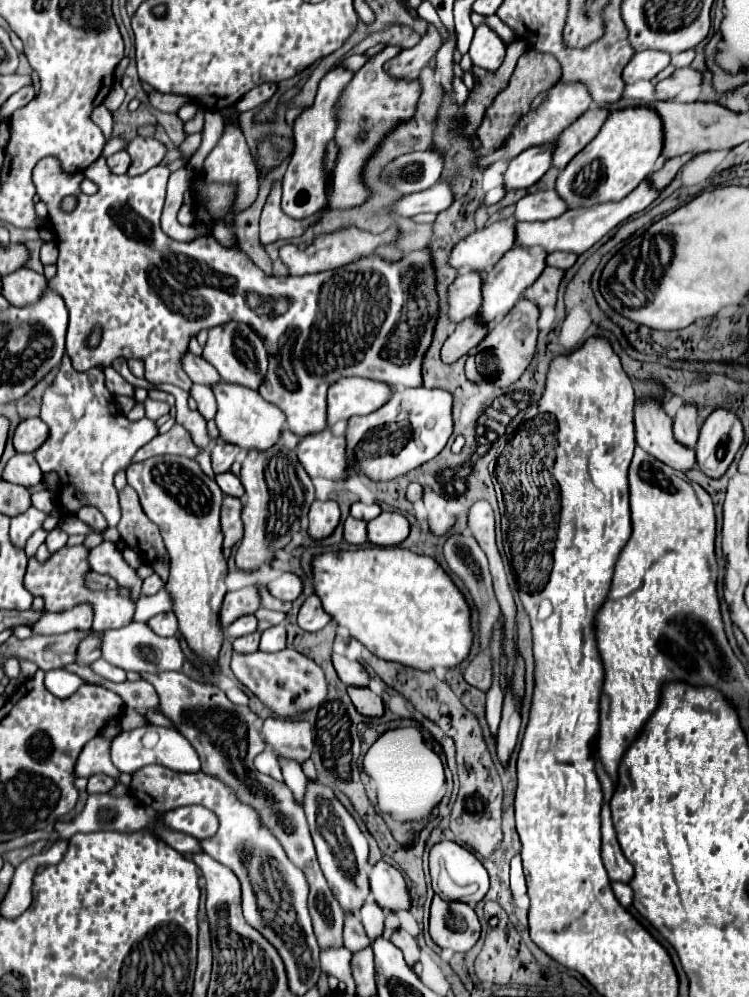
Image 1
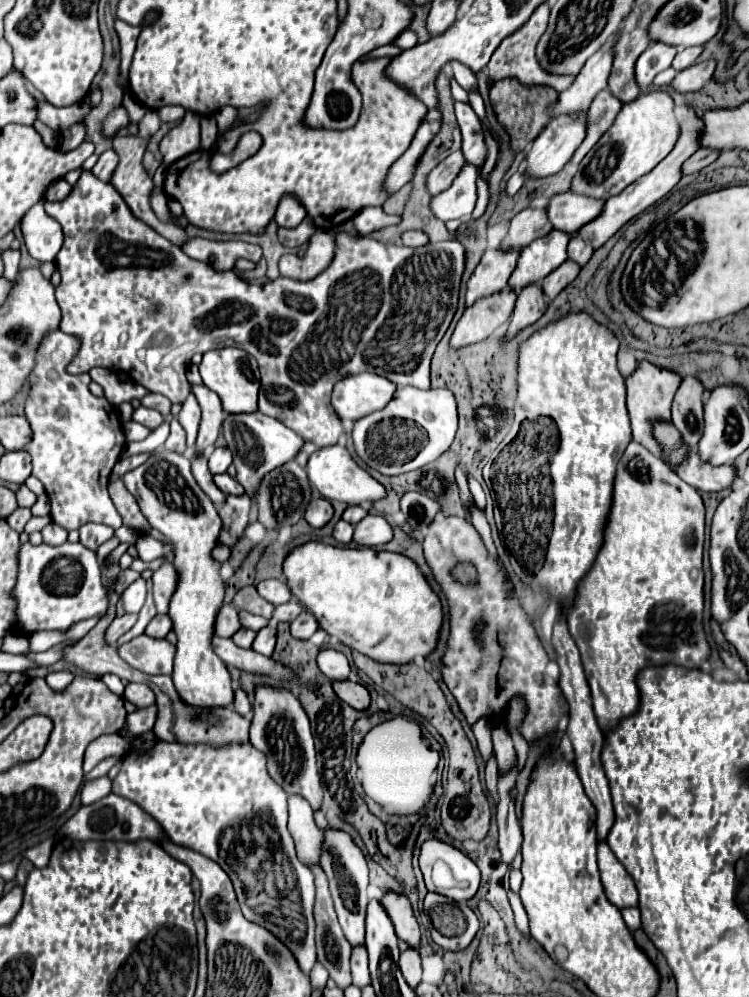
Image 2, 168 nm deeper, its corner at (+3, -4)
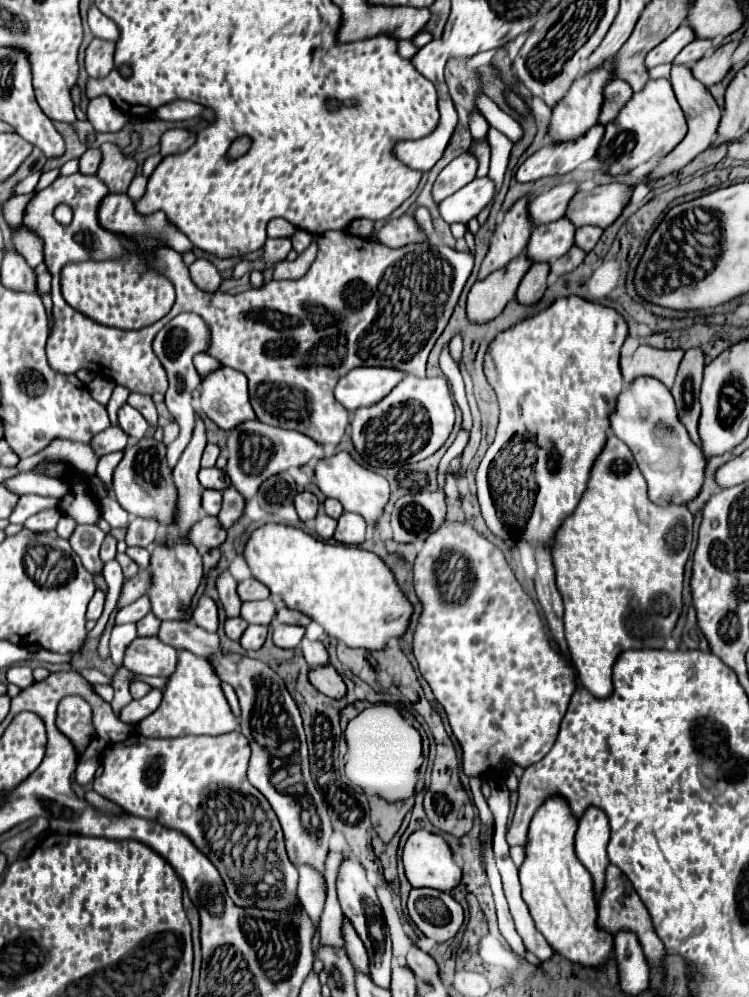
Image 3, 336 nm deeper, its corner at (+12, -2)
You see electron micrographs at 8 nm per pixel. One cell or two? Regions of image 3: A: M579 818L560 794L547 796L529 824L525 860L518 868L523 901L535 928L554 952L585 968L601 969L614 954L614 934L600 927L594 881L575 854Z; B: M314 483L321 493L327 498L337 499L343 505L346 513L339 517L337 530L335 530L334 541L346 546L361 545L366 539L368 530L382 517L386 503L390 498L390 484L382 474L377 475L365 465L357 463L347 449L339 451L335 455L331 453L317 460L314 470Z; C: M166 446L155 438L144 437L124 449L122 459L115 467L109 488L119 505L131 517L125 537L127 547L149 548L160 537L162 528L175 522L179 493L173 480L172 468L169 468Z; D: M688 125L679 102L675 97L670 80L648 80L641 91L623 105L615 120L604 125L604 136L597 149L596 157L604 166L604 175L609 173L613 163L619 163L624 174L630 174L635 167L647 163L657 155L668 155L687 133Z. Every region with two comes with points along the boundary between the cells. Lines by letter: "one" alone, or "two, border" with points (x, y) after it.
A: one
B: two, border (346, 512), (358, 513), (370, 527)
C: two, border (131, 517), (151, 517), (162, 527)
D: one

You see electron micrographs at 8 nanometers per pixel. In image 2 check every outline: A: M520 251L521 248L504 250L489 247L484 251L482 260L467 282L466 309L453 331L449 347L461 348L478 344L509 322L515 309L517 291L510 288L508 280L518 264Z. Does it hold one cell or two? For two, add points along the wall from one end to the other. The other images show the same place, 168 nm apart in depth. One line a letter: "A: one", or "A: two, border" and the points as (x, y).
A: two, border (508, 286), (499, 291), (482, 295), (466, 308)

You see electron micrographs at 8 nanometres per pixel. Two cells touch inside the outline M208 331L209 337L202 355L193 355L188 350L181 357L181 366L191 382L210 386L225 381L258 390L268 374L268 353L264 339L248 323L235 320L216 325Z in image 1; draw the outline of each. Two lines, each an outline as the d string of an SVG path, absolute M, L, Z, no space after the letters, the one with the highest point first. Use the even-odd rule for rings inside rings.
M228 321L208 329L208 339L203 347L203 358L217 369L222 381L238 383L242 386L258 390L261 382L267 379L268 353L264 339L251 328L248 323Z
M186 351L181 357L181 366L191 382L200 385L214 385L222 381L217 369L203 358L203 355L193 355L191 351Z

